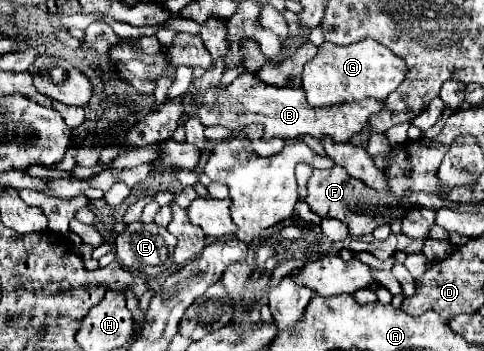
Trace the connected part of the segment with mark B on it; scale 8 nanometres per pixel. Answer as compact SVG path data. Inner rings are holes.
M240 74L232 84L218 88L212 86L208 92L198 94L192 90L192 94L184 100L184 112L188 116L196 116L204 126L224 126L226 130L244 130L248 124L258 122L264 124L264 140L270 140L274 136L278 138L298 138L298 136L332 136L334 142L350 142L350 138L362 134L368 130L370 116L380 112L384 102L366 98L360 102L348 102L338 106L324 106L314 108L306 102L302 88L278 88L264 84L256 74ZM200 102L200 108L194 108L192 104Z

